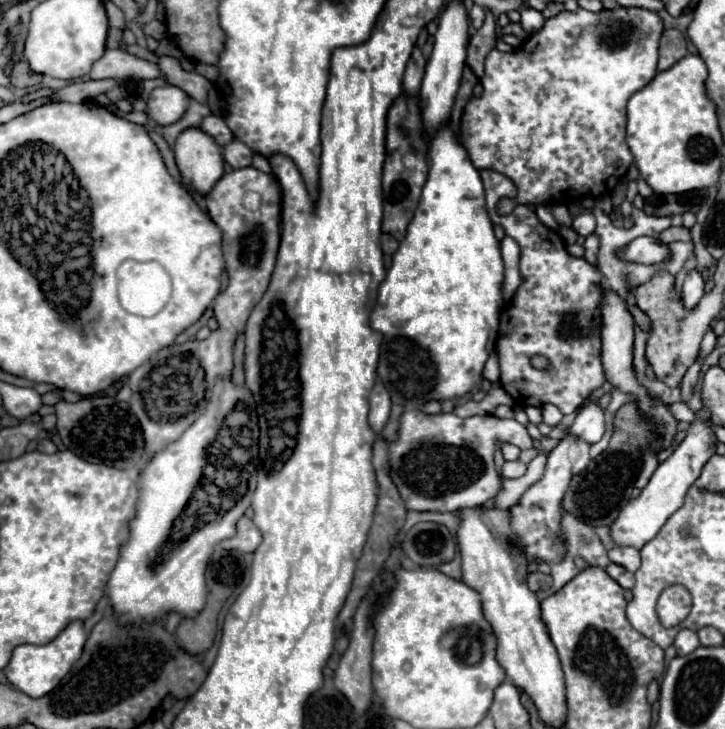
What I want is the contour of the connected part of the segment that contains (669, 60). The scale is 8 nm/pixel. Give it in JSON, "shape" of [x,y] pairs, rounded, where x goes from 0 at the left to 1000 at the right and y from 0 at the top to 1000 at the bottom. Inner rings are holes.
{"shape":[[[916,41],[913,55],[910,55],[908,96],[921,96],[927,88],[932,88],[946,74],[949,74],[949,69],[946,69],[943,47],[938,41]]]}

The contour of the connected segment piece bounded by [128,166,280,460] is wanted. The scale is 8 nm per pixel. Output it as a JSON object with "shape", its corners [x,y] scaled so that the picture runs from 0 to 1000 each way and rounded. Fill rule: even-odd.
{"shape":[[[345,228],[320,233],[309,239],[303,250],[284,266],[284,283],[290,299],[306,316],[306,348],[314,370],[314,392],[292,414],[301,450],[295,450],[284,466],[265,466],[223,477],[177,516],[177,529],[182,535],[179,562],[190,573],[199,595],[201,631],[226,617],[232,609],[243,606],[251,593],[284,565],[301,519],[314,521],[320,516],[326,464],[337,455],[348,422],[359,414],[383,348],[386,258],[381,258],[381,247],[375,241]],[[342,263],[356,266],[353,285],[339,283]]]}

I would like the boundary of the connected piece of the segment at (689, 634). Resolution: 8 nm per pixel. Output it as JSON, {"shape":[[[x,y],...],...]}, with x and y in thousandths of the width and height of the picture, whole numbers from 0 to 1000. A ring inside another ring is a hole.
{"shape":[[[943,861],[943,864],[938,864],[938,867],[935,867],[935,872],[932,872],[932,878],[930,878],[930,886],[932,886],[932,892],[935,892],[935,897],[938,897],[938,900],[952,897],[954,892],[960,892],[960,889],[966,886],[963,870],[960,870],[957,864]]]}

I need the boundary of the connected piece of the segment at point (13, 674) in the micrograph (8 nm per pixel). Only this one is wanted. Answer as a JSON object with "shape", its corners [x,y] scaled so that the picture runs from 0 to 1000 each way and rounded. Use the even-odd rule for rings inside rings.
{"shape":[[[99,850],[72,881],[58,883],[58,886],[47,886],[47,883],[30,883],[22,886],[17,894],[17,903],[11,908],[11,914],[6,916],[6,925],[11,930],[11,936],[33,949],[41,957],[55,957],[66,949],[72,949],[83,933],[94,925],[94,919],[99,916],[99,911],[105,908],[105,903],[110,903],[113,889],[119,881],[119,864],[116,864],[116,853],[113,850]]]}

